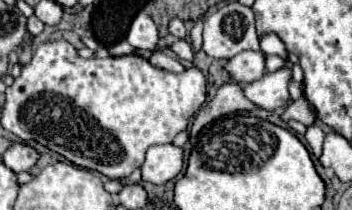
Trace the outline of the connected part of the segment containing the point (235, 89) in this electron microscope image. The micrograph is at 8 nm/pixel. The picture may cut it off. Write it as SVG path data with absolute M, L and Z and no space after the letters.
M229 82L229 84L223 84L215 98L209 102L209 106L203 106L193 122L193 128L191 128L191 136L199 134L199 130L207 124L211 124L215 118L223 118L223 116L231 116L231 114L237 114L237 112L249 112L253 110L255 104L251 104L245 96L243 96L243 90L239 84L235 82Z

